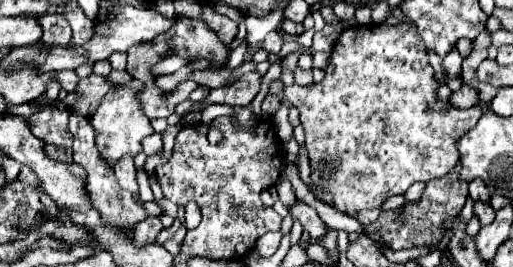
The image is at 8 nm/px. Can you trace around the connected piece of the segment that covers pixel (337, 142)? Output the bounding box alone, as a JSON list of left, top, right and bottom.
[284,21,482,215]

